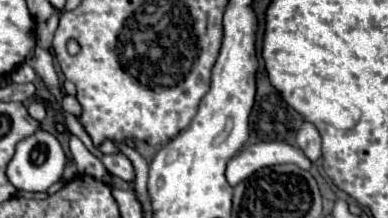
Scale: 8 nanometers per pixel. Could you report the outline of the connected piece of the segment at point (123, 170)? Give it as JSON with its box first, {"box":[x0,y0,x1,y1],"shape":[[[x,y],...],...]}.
{"box":[102,154,134,182],"shape":[[[106,154],[102,158],[102,164],[106,166],[106,170],[112,176],[118,176],[118,178],[122,178],[126,182],[134,182],[134,166],[132,166],[132,162],[124,154],[114,154],[114,156]]]}

